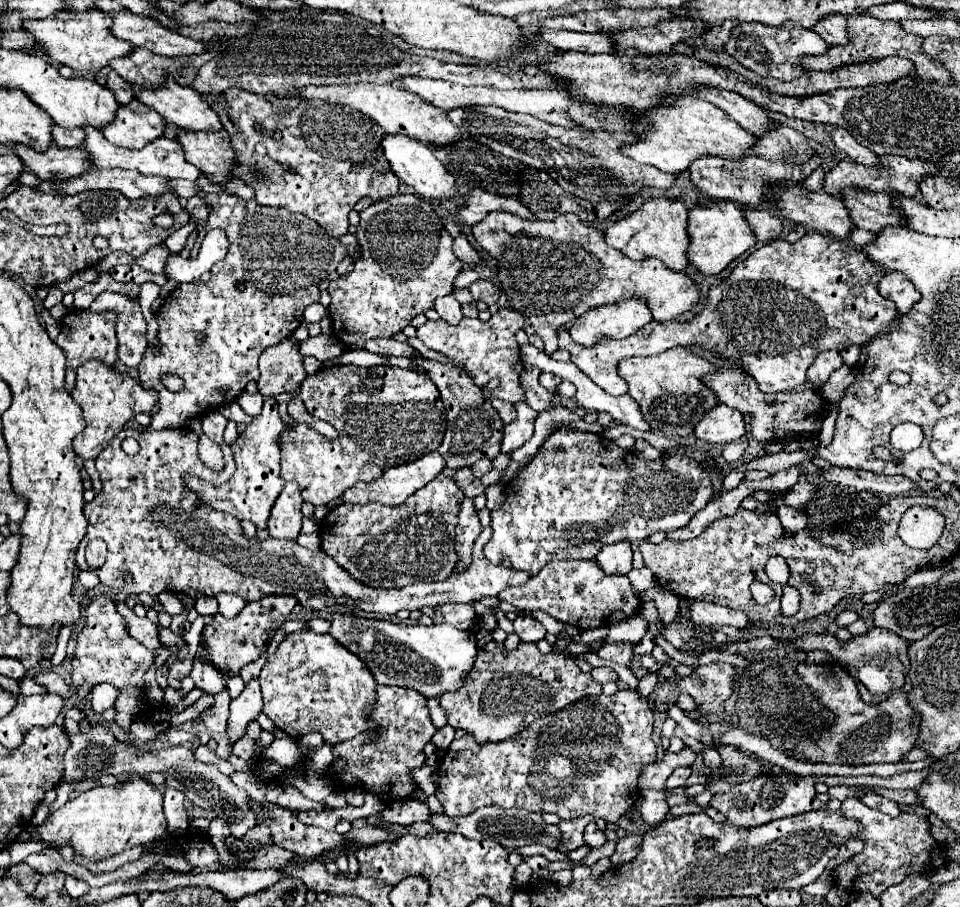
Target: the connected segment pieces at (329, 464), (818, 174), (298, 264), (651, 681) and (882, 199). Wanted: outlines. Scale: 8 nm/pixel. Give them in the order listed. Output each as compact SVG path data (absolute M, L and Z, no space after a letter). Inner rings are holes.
M354 364L322 368L314 376L306 376L300 398L306 410L330 422L338 432L338 440L328 440L314 428L296 422L288 414L292 394L276 396L286 426L280 440L280 478L296 482L302 498L314 506L324 506L340 498L356 482L374 482L394 464L406 464L434 452L446 432L446 410L440 392L426 374L402 370L396 366L362 368Z
M818 168L808 180L804 180L804 188L810 190L810 192L818 192L822 188L822 180L826 176L826 170L824 168Z
M202 194L202 198L210 204L206 230L224 230L230 238L230 250L222 262L212 266L208 282L196 280L196 284L180 284L168 294L156 312L156 320L160 324L158 338L162 342L160 354L154 354L152 350L146 352L138 366L142 388L158 392L158 412L150 422L152 430L182 428L194 416L232 404L248 382L258 380L258 358L262 350L282 342L286 336L292 336L292 332L302 324L304 308L318 302L318 284L338 268L344 256L348 256L348 248L340 240L328 236L318 222L302 214L292 214L286 208L260 206L256 200L242 200L230 194ZM200 332L206 334L206 340L196 340L196 334ZM162 374L180 376L184 380L182 392L168 392L160 380Z
M646 674L644 678L640 678L640 680L638 680L638 688L636 688L638 696L642 696L644 700L648 700L648 698L652 696L652 692L654 692L656 682L658 682L656 674Z
M846 192L844 204L850 218L854 218L854 224L874 234L888 226L906 226L904 216L894 208L890 196L874 196L874 192Z

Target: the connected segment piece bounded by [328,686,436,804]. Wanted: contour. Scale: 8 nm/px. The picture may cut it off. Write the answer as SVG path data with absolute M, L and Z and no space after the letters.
M378 686L378 700L374 706L374 722L382 726L382 734L376 742L366 742L366 736L356 736L350 742L334 746L334 760L328 772L328 780L336 790L362 788L378 796L384 804L392 804L406 798L416 798L418 784L412 778L416 768L424 766L424 746L432 740L436 728L430 720L426 698L408 688Z

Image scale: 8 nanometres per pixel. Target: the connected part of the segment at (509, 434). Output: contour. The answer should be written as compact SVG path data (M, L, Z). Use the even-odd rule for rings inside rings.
M526 402L514 404L514 410L518 412L516 422L504 426L504 440L502 440L502 454L510 454L512 450L520 448L524 442L530 440L534 432L534 416L538 416L536 410L532 410Z

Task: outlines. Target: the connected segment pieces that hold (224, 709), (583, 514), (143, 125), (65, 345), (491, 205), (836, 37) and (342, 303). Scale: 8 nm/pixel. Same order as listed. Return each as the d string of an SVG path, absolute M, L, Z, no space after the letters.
M224 692L216 696L216 704L202 714L202 721L209 731L224 732L229 716L230 696Z
M572 428L554 430L542 450L522 470L522 476L506 486L506 502L490 514L494 536L484 548L484 556L490 562L524 570L530 576L538 574L552 560L592 560L606 544L644 540L654 532L678 530L714 494L708 472L688 456L660 456L646 462L598 434Z
M134 100L118 110L114 124L102 128L102 134L114 146L138 150L160 138L164 134L164 128L166 120L154 108L148 108L146 104Z
M72 310L68 312L60 322L60 334L56 338L56 344L66 352L66 390L72 392L76 384L76 370L80 364L88 360L102 360L108 368L114 368L118 362L116 354L116 312L92 312L92 310Z
M474 190L472 196L468 196L466 204L460 208L460 216L464 220L464 224L474 226L478 222L482 222L490 212L510 212L516 214L524 220L534 220L534 214L520 202L514 198L506 198L506 196L496 196L484 190Z
M828 16L828 20L820 20L812 30L830 46L846 46L850 44L846 26L846 16Z
M400 194L370 204L360 214L360 224L356 226L356 238L360 244L360 258L354 262L352 272L332 280L330 292L330 318L332 334L350 350L362 350L370 338L392 338L392 334L402 332L410 320L426 310L434 308L434 300L452 294L454 278L462 270L462 262L452 252L454 238L444 230L440 216L424 200L414 194Z

